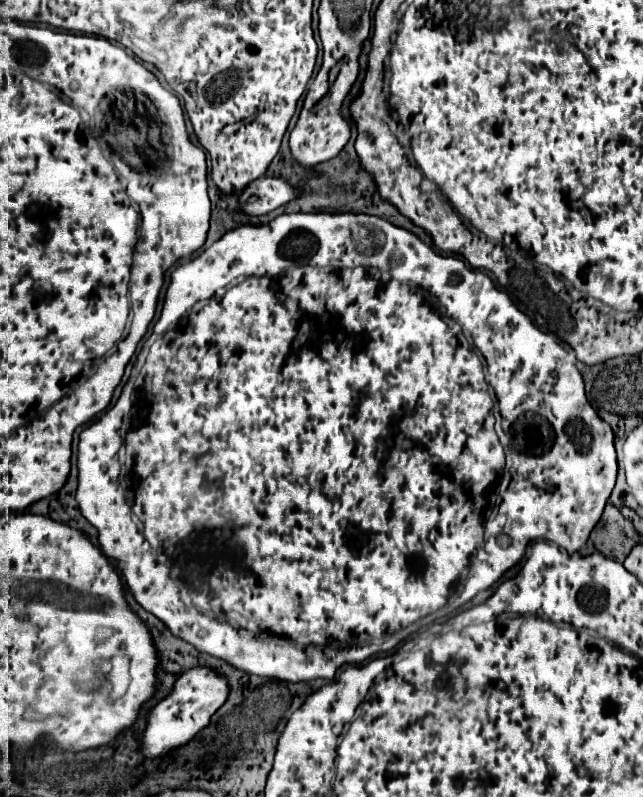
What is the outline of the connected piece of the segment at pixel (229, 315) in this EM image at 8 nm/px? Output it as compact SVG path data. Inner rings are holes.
M294 212L294 214L280 214L280 216L276 216L274 220L270 220L268 224L262 224L262 226L240 226L240 228L234 228L234 230L226 232L220 240L216 240L200 256L196 256L194 260L190 260L186 264L180 264L172 272L170 286L166 290L166 298L164 298L164 306L162 306L162 314L160 314L158 322L154 324L152 338L150 336L145 342L139 358L137 361L144 361L144 364L142 364L142 386L140 386L140 366L134 366L132 376L130 376L126 388L122 388L122 396L118 398L118 402L110 410L106 410L98 420L94 420L88 428L84 428L80 432L76 502L80 506L82 516L98 530L98 544L100 544L102 552L120 562L118 566L122 568L126 584L128 584L132 596L136 598L136 602L144 610L152 612L156 618L160 618L168 626L168 630L174 636L186 640L188 644L192 644L200 652L210 654L210 656L220 658L220 660L226 660L234 668L244 670L244 672L254 674L254 676L278 678L278 680L284 680L284 682L310 682L310 680L316 680L316 678L332 680L336 670L342 664L358 664L358 662L362 662L362 660L366 660L366 658L370 658L378 652L388 652L400 640L410 636L424 622L446 616L448 614L448 600L452 600L452 610L456 610L462 604L466 604L468 600L472 600L478 592L488 590L494 582L500 580L500 576L506 570L510 570L514 564L518 564L522 560L522 556L526 554L528 542L532 542L534 536L544 536L544 540L550 540L550 542L558 544L560 548L564 548L566 552L574 554L576 550L580 550L586 544L592 528L598 524L598 520L602 516L602 510L604 510L604 506L610 498L610 492L614 488L614 482L616 482L618 464L616 464L616 450L614 450L614 434L612 434L612 428L596 414L596 410L590 406L590 402L586 398L584 380L582 380L580 370L576 367L577 359L574 351L571 348L564 347L554 336L538 330L532 324L532 320L524 312L518 310L514 299L507 293L495 288L492 280L486 274L478 272L478 270L470 270L458 258L436 254L430 246L426 246L412 232L408 232L400 226L394 226L388 220L378 218L378 216L354 214L354 212L348 212L348 214L338 214L338 212L334 212L334 214L332 212L304 214L304 212ZM524 392L530 392L528 396L534 398L526 404L526 426L530 422L530 442L528 442L528 446L526 446L526 442L512 444L512 448L520 448L520 452L516 452L516 460L520 460L520 464L516 464L516 478L510 486L510 496L506 496L506 502L498 504L498 494L494 490L496 490L496 482L498 482L498 478L504 470L504 450L502 450L502 446L508 449L512 434L516 434L516 432L512 432L512 428L516 430L516 428L522 428L522 424L524 424L524 420L518 424L518 416L512 414L514 406L518 406L520 400L522 400L522 406L524 406L524 402L526 402ZM122 426L130 426L130 430L136 432L136 450L134 450L134 464L132 466L134 466L134 476L136 476L138 486L132 486L134 492L124 490L122 482L118 480L118 472L120 472L118 450L120 450L120 440L122 440L120 436ZM496 536L510 536L510 546L502 548L496 542Z

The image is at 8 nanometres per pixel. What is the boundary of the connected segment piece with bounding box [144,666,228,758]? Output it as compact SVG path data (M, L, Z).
M192 668L184 672L168 698L164 698L160 704L156 704L148 714L148 726L144 730L144 756L154 758L162 756L176 746L186 744L194 738L196 732L200 732L204 726L208 726L210 716L226 702L228 698L228 682L220 674L216 674L210 668Z

